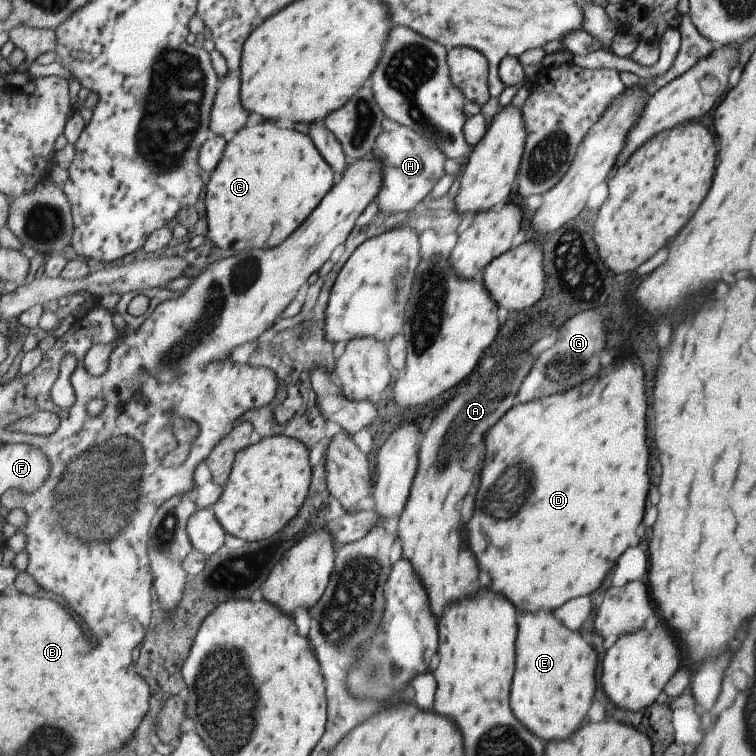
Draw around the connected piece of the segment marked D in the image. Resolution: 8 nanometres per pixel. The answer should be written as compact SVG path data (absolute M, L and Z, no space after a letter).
M627 358L619 362L613 370L601 370L597 378L585 380L579 386L573 386L569 390L527 404L519 403L509 410L505 418L493 428L493 434L489 434L487 450L493 450L493 458L487 460L483 476L481 476L483 482L481 482L481 498L477 498L477 518L469 522L471 546L473 546L473 552L477 554L477 560L481 562L481 568L487 568L487 572L491 574L493 590L505 594L517 608L527 610L529 606L535 606L535 610L541 610L541 608L557 610L577 596L593 594L597 588L601 588L607 574L617 566L617 560L625 554L625 550L641 544L637 530L643 522L647 496L651 492L651 476L649 476L651 450L647 442L647 410L649 410L647 404L649 402L647 402L645 392L647 392L647 386L645 386L645 372L643 372L641 360Z

